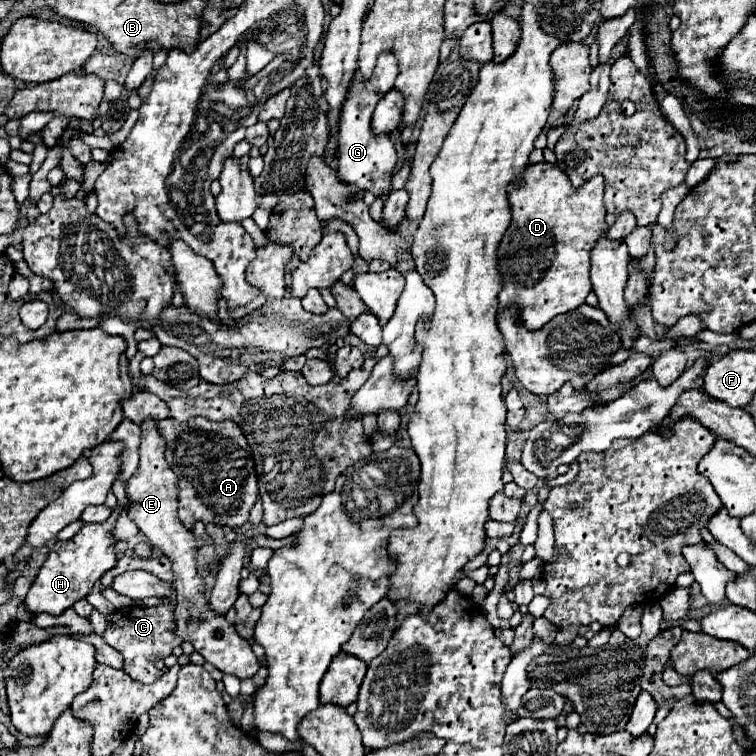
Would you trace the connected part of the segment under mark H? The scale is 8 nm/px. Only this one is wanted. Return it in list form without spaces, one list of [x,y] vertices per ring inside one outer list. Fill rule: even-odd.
[[[117,505],[109,519],[105,523],[91,523],[83,525],[83,529],[69,541],[57,543],[57,549],[49,551],[43,567],[37,573],[35,583],[31,585],[25,607],[31,613],[49,613],[49,615],[61,615],[65,609],[69,609],[75,601],[85,599],[87,593],[93,589],[93,585],[117,565],[117,553],[115,553],[115,523],[119,513],[123,511],[121,505]]]

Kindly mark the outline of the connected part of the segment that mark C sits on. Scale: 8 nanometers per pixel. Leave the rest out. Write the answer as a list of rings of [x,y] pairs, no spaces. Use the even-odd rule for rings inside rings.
[[[175,601],[157,605],[157,607],[125,607],[107,615],[107,629],[103,639],[123,655],[123,671],[139,683],[153,683],[163,673],[155,669],[157,659],[171,655],[173,647],[181,645],[181,639],[175,635]]]

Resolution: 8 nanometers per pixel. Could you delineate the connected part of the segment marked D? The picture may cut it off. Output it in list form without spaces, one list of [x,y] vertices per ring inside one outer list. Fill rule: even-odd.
[[[537,163],[525,171],[521,185],[509,187],[513,221],[499,245],[503,273],[499,311],[517,305],[521,309],[521,325],[541,329],[553,317],[583,305],[591,291],[591,251],[609,229],[603,205],[605,179],[603,175],[595,175],[585,185],[573,187],[557,165]]]

